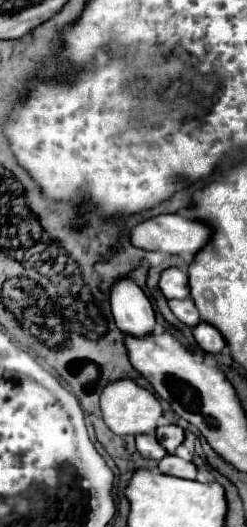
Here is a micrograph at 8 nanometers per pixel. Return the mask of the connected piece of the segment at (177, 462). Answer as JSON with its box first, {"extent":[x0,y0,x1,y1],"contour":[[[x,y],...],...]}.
{"extent":[158,456,196,480],"contour":[[[166,456],[158,462],[160,474],[166,476],[176,476],[176,478],[186,478],[186,480],[196,480],[196,466],[192,462],[186,462],[178,456]]]}

